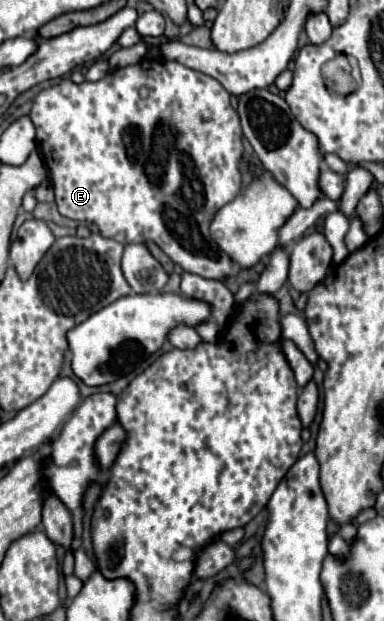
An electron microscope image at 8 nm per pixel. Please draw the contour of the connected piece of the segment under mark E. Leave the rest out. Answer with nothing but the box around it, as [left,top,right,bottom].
[30,58,244,280]

